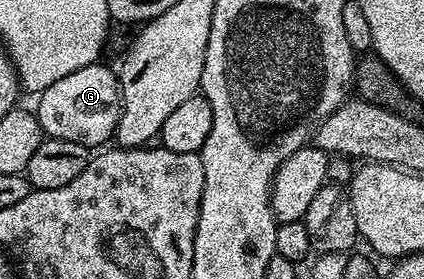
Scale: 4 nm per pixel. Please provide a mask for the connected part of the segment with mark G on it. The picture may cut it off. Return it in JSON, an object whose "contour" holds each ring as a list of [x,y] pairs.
{"contour":[[[95,62],[86,68],[78,68],[78,72],[70,72],[70,76],[62,76],[62,80],[40,91],[40,103],[34,106],[34,113],[47,137],[100,148],[107,143],[104,142],[107,138],[109,141],[115,135],[120,115],[120,80],[113,67],[111,70],[104,65]]]}

